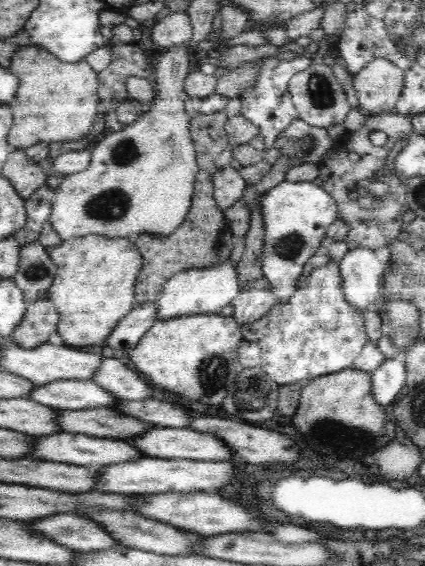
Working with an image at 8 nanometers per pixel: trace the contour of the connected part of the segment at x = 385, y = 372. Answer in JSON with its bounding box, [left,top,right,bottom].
[370,359,406,406]

